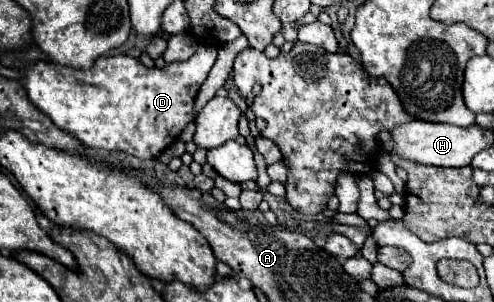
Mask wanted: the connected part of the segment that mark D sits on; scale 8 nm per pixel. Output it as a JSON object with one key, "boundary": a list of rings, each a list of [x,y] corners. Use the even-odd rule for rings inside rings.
{"boundary":[[[198,45],[196,53],[188,61],[170,63],[164,69],[146,69],[140,61],[136,61],[130,55],[110,55],[98,57],[96,63],[86,71],[38,61],[28,67],[18,67],[16,73],[20,75],[18,81],[24,83],[30,103],[34,103],[34,107],[48,115],[56,127],[76,137],[82,145],[108,151],[118,149],[140,159],[152,159],[158,157],[170,143],[174,143],[182,129],[194,119],[194,99],[216,61],[216,53],[218,49],[212,45]]]}

